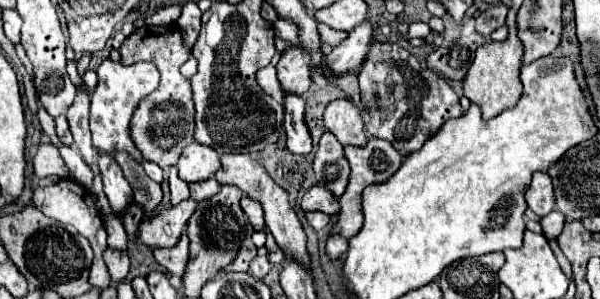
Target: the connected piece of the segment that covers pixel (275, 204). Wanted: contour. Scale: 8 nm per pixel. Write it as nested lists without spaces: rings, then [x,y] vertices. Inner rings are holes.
[[[222,154],[222,166],[216,172],[216,180],[220,184],[232,184],[236,188],[240,188],[246,196],[250,196],[252,200],[258,200],[264,208],[264,220],[266,220],[266,228],[272,232],[274,240],[278,242],[278,246],[284,250],[286,256],[296,258],[300,264],[304,264],[308,268],[308,252],[306,252],[306,234],[302,230],[302,224],[298,220],[298,216],[294,214],[294,210],[290,208],[288,202],[288,194],[284,188],[280,188],[270,174],[266,172],[266,168],[252,158],[250,154]]]

